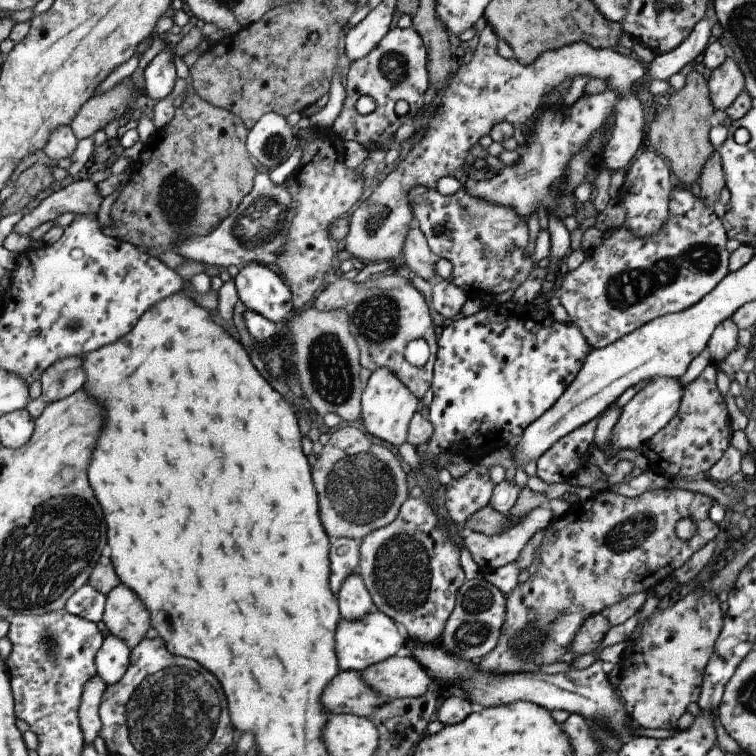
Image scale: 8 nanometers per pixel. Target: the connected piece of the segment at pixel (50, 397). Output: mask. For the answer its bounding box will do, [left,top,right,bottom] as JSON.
[41,356,86,404]

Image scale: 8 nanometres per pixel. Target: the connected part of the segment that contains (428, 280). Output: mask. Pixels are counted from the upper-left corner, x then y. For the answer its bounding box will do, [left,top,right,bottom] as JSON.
[400,225,439,284]

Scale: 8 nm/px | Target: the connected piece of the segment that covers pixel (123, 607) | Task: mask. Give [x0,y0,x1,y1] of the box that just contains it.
[103,584,150,641]

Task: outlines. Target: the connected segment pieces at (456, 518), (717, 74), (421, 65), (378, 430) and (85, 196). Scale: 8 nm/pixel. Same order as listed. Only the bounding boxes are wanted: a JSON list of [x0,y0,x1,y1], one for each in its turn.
[[445,462,495,527],[707,52,745,111],[332,27,430,152],[361,368,420,446],[13,178,103,236]]

